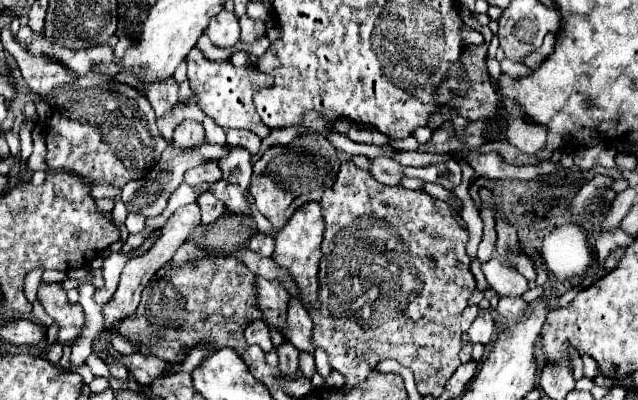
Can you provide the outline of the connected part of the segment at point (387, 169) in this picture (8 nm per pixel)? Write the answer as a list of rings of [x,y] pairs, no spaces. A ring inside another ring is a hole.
[[[376,157],[376,159],[372,159],[370,173],[372,173],[372,177],[376,181],[380,181],[380,183],[384,183],[388,187],[400,185],[400,181],[404,179],[402,165],[398,161],[394,161],[392,157]]]

